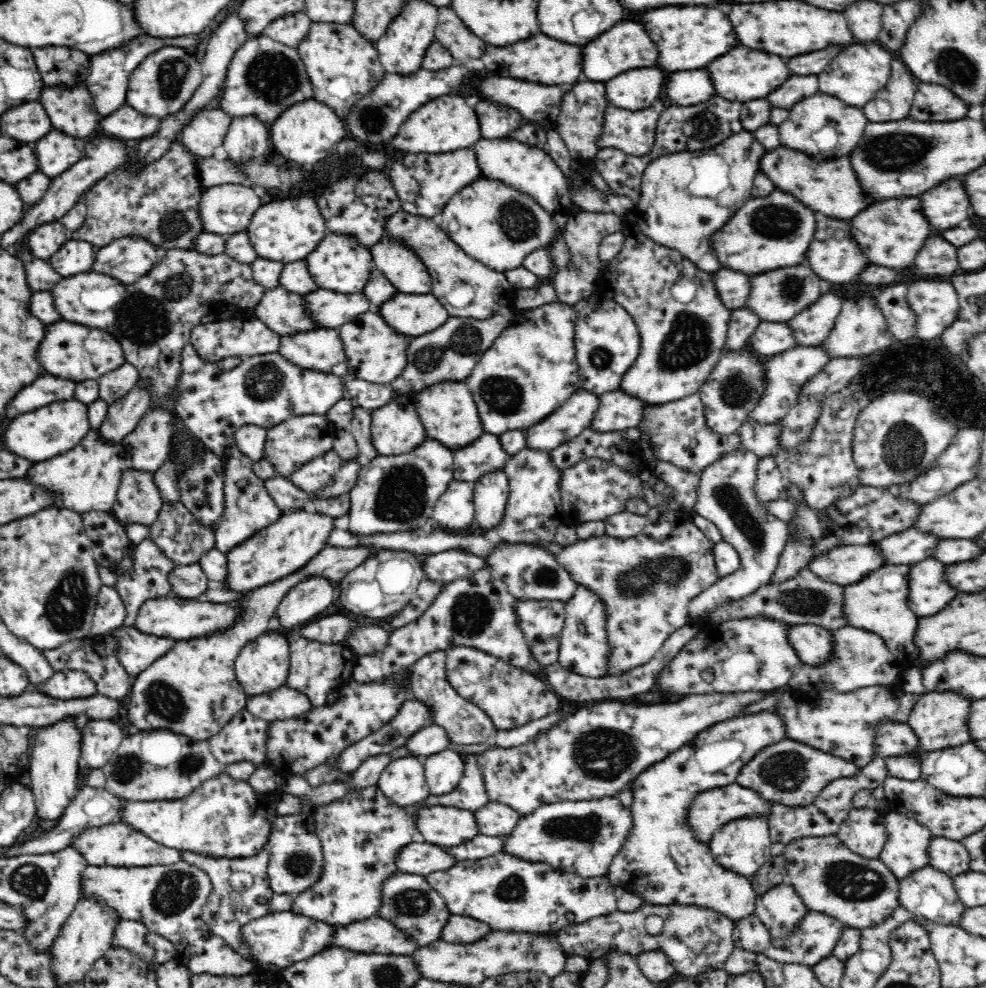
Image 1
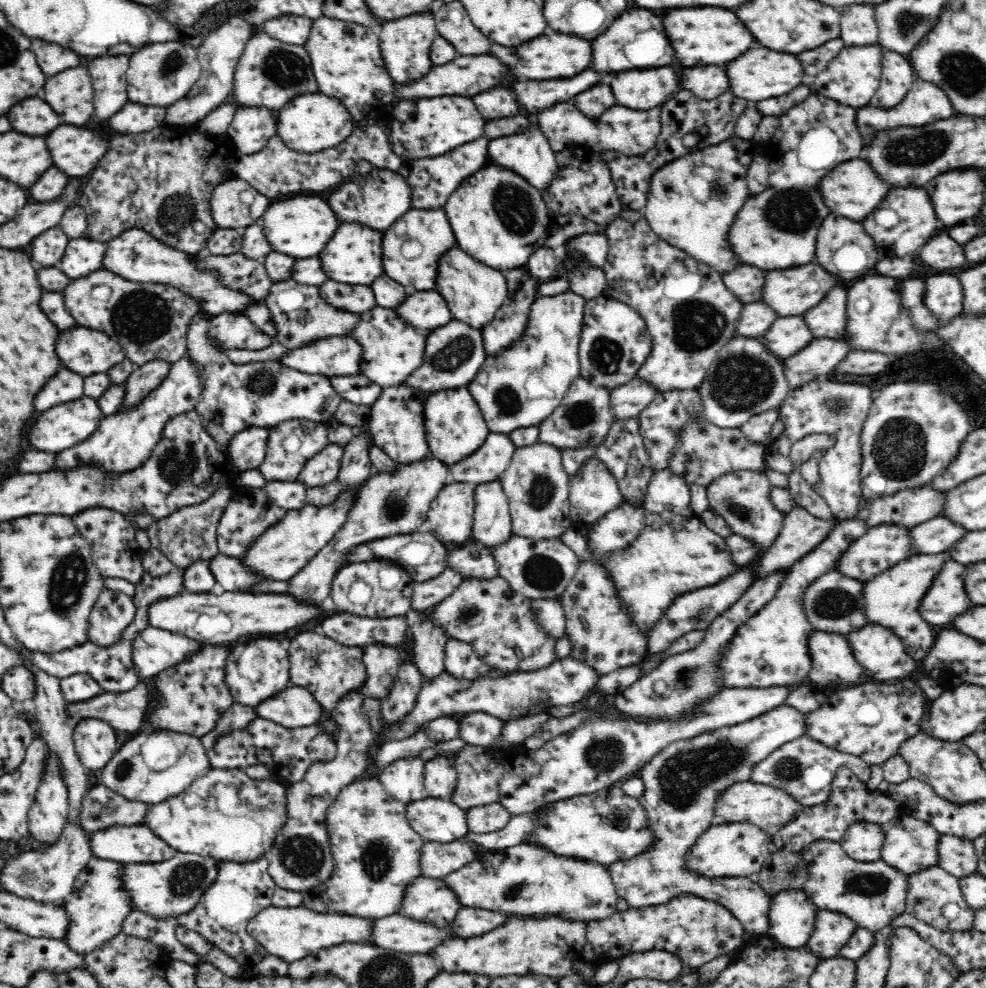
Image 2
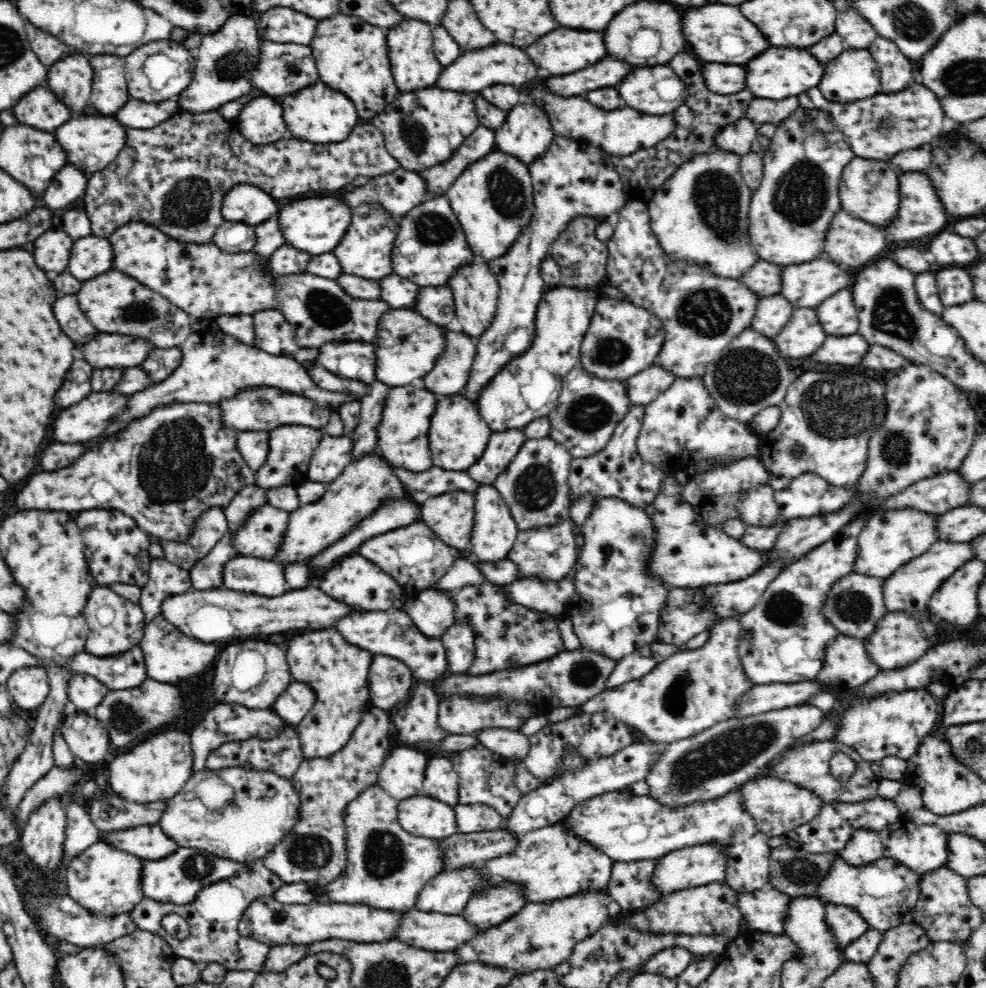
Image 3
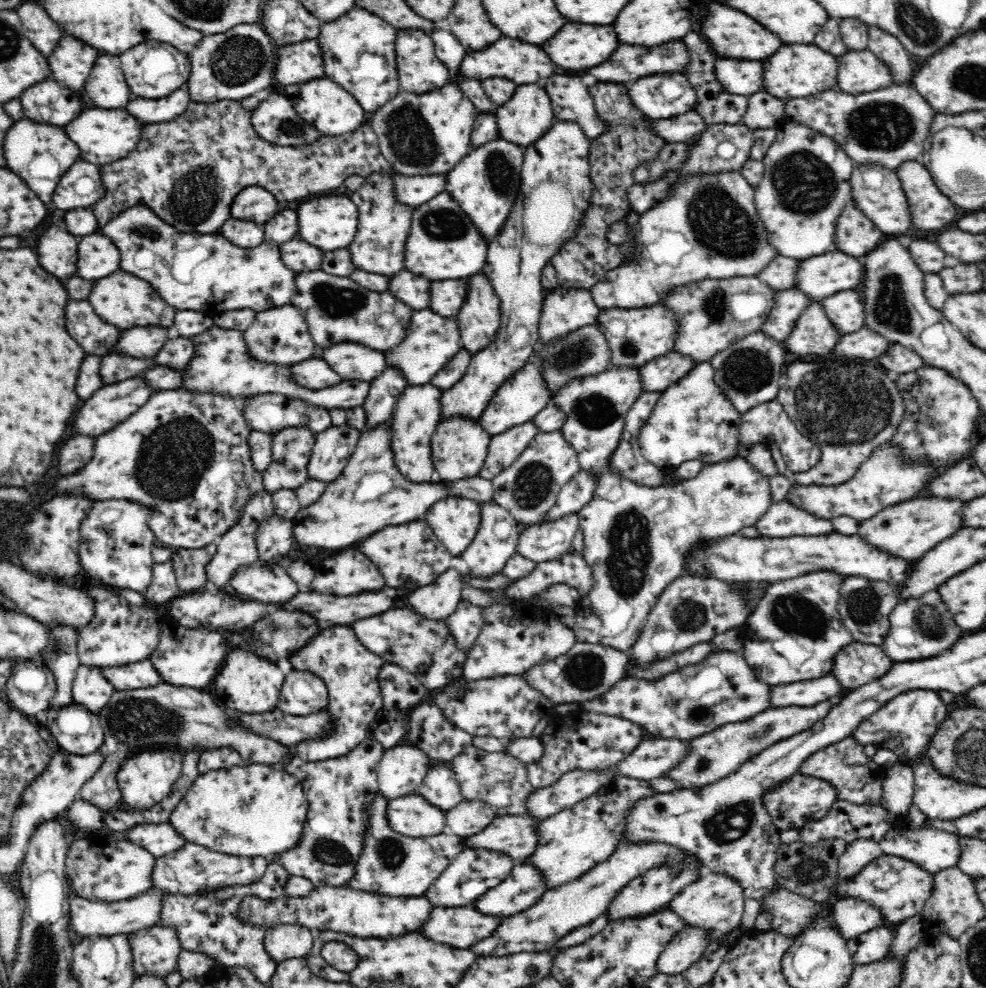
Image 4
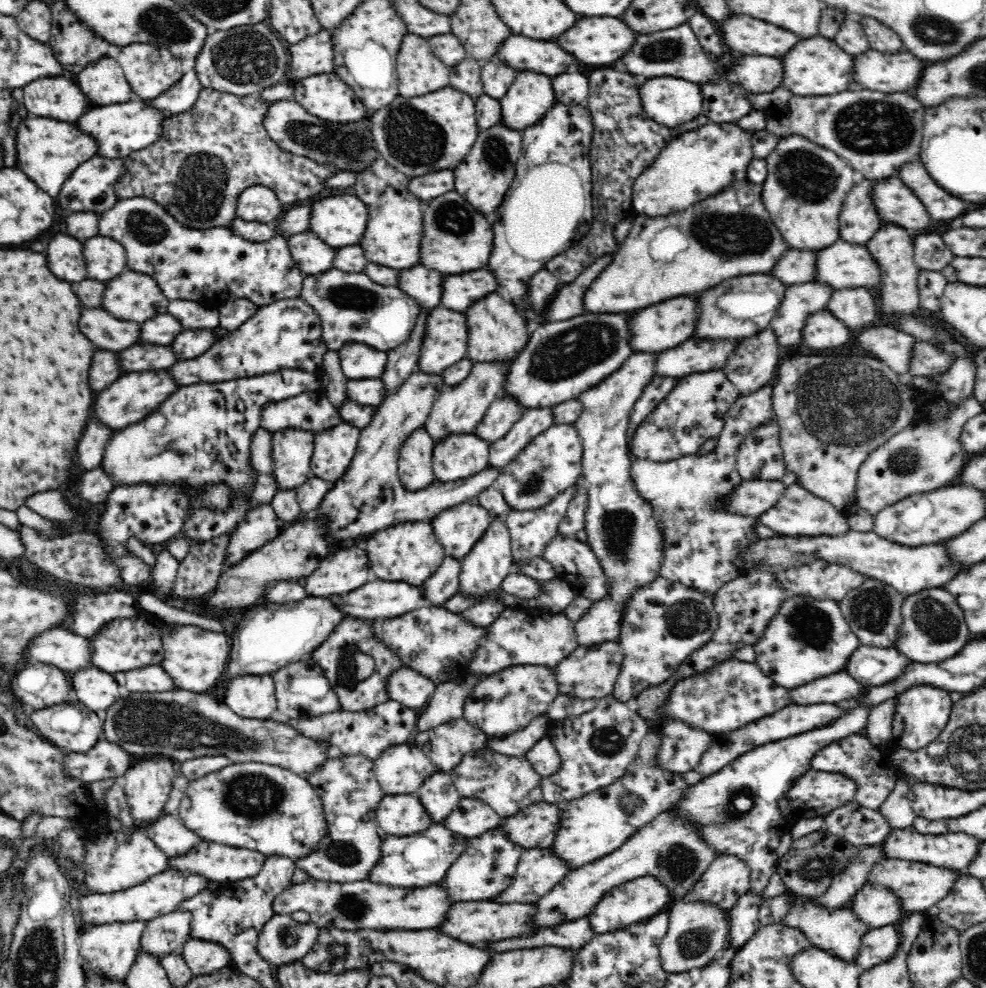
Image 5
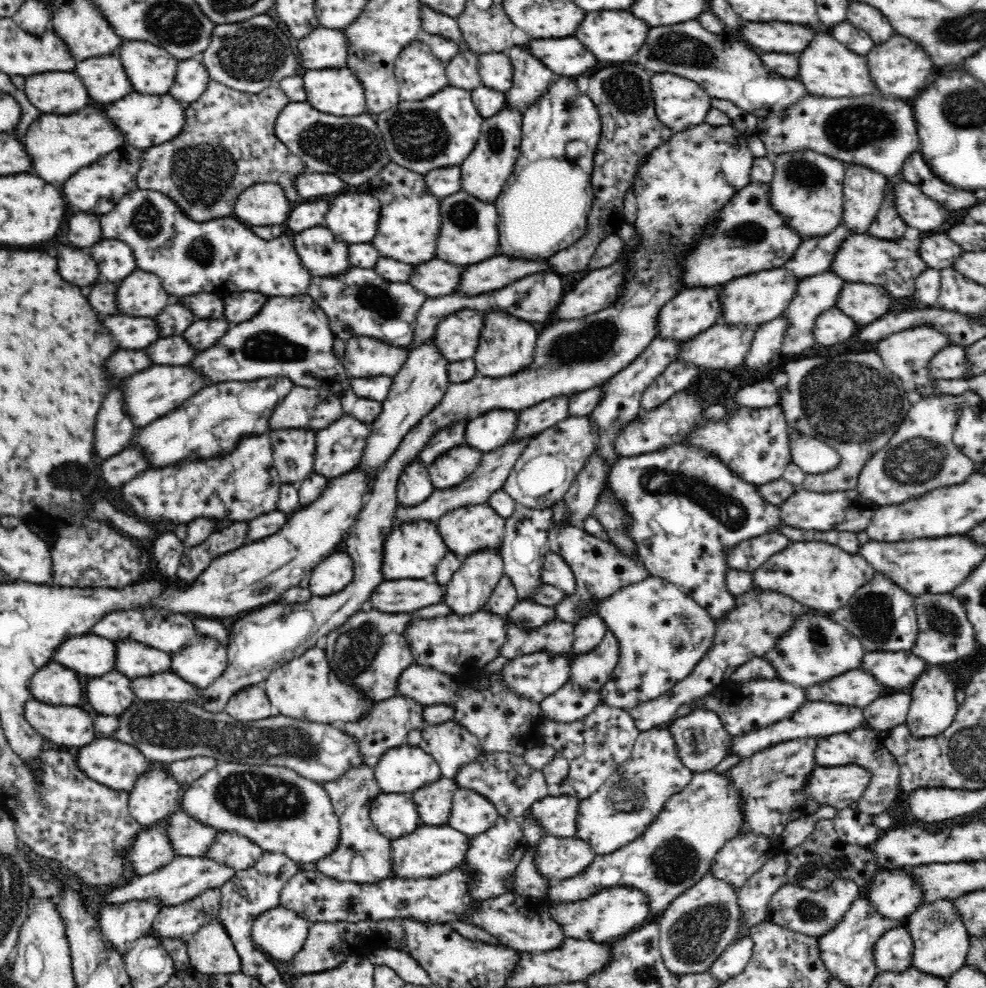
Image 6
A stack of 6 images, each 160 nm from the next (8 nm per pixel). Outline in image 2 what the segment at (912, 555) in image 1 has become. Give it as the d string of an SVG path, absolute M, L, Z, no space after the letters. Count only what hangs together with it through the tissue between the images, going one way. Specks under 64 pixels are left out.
M938 515L927 522L910 528L914 554L935 555L944 553L955 542L966 535L966 530L951 522L948 517Z

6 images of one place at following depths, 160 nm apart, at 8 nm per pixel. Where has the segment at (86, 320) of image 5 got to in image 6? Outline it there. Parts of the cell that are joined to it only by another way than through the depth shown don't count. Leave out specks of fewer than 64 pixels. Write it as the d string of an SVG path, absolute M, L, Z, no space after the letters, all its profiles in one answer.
M106 316L102 324L108 328L116 344L124 350L146 348L160 338L158 326L152 318L132 318L132 316Z

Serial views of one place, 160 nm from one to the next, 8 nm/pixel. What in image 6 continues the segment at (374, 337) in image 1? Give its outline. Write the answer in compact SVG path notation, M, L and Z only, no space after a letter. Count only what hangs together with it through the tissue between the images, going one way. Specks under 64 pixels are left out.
M464 308L444 316L444 320L436 324L431 340L448 364L472 359L482 328L482 311Z

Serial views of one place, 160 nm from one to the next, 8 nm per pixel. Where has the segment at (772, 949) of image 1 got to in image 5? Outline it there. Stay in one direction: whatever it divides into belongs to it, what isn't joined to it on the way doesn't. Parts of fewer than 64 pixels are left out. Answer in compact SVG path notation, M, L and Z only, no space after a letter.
M866 884L859 892L856 892L854 899L848 905L850 911L871 929L882 928L887 925L894 925L898 920L902 920L905 916L900 910L900 901L890 890L881 888L880 886L871 886Z

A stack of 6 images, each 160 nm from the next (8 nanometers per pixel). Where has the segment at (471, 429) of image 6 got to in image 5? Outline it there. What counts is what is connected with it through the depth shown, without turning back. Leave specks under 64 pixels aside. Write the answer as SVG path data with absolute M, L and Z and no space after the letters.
M511 395L498 398L489 408L484 418L475 428L476 435L480 439L494 443L504 437L511 426L520 420L520 417L528 408L522 407L518 399Z

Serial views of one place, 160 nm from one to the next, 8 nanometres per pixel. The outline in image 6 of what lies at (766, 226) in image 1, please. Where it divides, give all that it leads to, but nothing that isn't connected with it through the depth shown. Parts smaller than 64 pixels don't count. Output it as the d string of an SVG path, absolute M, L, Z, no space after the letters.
M800 148L771 157L774 165L770 181L770 207L792 227L800 238L816 238L829 235L843 222L842 202L846 164L841 160Z

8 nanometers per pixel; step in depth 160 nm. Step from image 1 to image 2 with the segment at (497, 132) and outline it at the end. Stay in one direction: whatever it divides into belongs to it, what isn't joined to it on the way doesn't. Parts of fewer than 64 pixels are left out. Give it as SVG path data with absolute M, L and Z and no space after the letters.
M506 88L482 92L472 100L476 108L480 108L480 114L484 116L484 120L493 121L518 115L518 101Z

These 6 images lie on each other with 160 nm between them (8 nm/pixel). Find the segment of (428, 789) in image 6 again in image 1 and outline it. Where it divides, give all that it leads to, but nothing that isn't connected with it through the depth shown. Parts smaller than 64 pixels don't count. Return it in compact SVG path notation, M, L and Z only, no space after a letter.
M453 747L424 758L423 765L429 794L434 796L450 794L465 771L463 754Z

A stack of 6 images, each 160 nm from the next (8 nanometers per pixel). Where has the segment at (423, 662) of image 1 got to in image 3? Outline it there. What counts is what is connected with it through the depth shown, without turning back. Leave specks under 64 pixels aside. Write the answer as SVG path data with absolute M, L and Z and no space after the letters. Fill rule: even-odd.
M425 589L403 608L420 633L430 639L440 639L454 624L454 601L448 591ZM486 726L482 730L476 730L474 737L478 739L478 744L482 743L499 755L518 761L528 754L530 748L530 741L525 734L499 726Z

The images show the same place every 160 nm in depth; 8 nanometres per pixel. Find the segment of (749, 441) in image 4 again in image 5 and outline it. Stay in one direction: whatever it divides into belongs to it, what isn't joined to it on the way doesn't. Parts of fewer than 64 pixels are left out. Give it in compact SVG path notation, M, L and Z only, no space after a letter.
M770 386L762 388L758 394L739 397L728 410L718 444L710 454L681 456L663 463L648 459L631 463L632 480L637 491L652 503L656 515L660 517L659 525L665 542L665 557L660 572L665 579L715 596L726 582L742 573L740 561L736 558L746 550L748 544L759 539L752 527L759 520L725 514L713 507L720 498L728 496L734 486L740 484L737 455L742 442L746 442L746 438L758 427L777 421L772 402L773 390Z

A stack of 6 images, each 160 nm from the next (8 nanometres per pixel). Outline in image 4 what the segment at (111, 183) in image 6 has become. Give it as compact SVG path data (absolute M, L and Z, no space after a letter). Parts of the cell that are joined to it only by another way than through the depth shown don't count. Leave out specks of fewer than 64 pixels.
M79 159L60 178L52 198L54 206L60 210L92 206L104 194L100 180L100 167Z

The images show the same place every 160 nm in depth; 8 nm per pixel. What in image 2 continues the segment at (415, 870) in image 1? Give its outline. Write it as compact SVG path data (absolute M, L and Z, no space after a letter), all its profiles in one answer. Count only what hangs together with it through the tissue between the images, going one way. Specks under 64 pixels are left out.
M466 839L455 840L449 843L425 841L420 846L419 868L424 878L442 879L473 862L483 854L483 850Z

